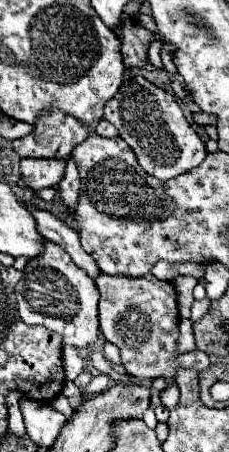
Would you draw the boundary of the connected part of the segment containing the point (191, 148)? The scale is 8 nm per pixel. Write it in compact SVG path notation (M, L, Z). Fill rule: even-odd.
M124 74L120 90L104 106L104 120L120 130L120 138L134 150L142 170L158 180L176 178L196 168L206 158L206 146L196 130L186 122L176 98L140 74Z

